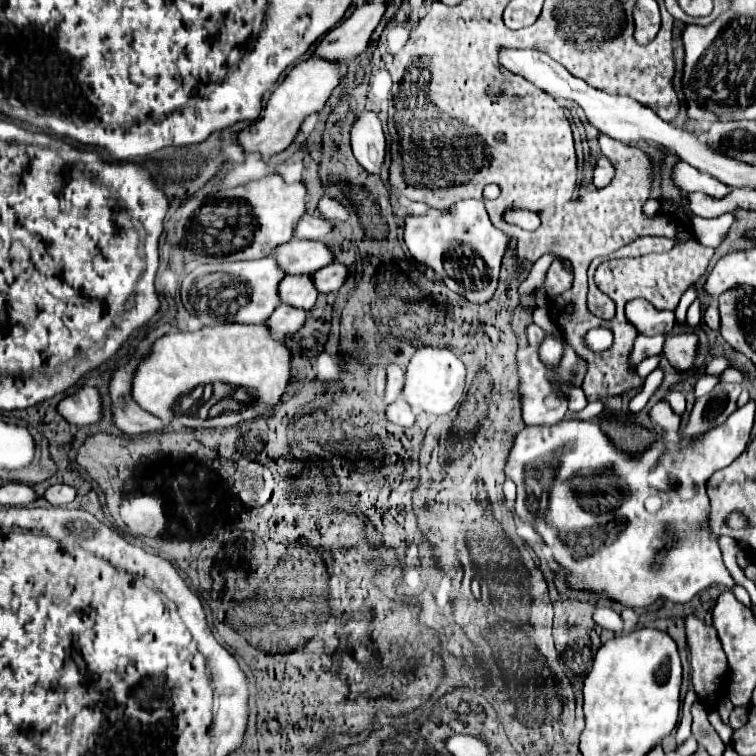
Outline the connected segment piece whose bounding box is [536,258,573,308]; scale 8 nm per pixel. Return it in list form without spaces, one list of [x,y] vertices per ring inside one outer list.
[[[560,258],[556,259],[548,269],[544,286],[538,290],[536,304],[540,308],[548,306],[548,300],[552,300],[554,296],[558,296],[558,294],[569,290],[572,284],[573,275],[564,268]]]

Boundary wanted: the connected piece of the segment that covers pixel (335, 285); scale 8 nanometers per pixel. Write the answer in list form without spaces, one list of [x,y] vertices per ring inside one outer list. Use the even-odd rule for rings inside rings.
[[[334,262],[314,274],[314,284],[320,292],[328,294],[328,292],[340,290],[348,280],[348,276],[350,276],[350,268],[344,262]]]

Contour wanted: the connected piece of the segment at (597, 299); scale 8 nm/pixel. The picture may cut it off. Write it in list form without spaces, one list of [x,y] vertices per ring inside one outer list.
[[[601,256],[596,257],[588,268],[588,310],[590,310],[594,316],[602,318],[602,320],[612,320],[612,318],[614,318],[614,312],[616,312],[616,306],[614,306],[614,302],[612,302],[604,292],[600,292],[600,290],[596,288],[596,284],[594,284],[595,271],[604,261],[605,258]]]

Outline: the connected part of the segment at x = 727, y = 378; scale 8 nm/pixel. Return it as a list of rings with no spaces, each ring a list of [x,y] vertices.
[[[728,368],[720,374],[720,380],[723,383],[742,384],[744,380],[744,373],[737,369]]]

